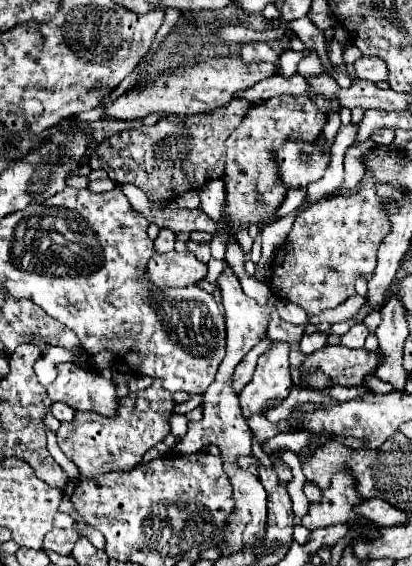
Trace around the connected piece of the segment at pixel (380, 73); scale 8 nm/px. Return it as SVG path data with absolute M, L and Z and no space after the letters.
M363 55L361 59L355 61L355 73L359 79L367 79L367 81L385 81L389 75L389 69L385 67L385 61L381 61L381 57L367 57Z

